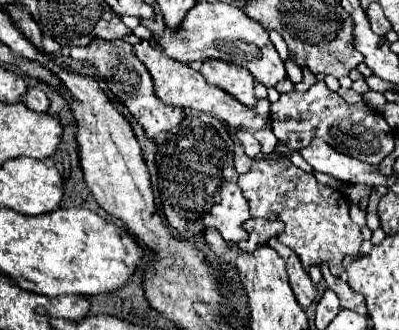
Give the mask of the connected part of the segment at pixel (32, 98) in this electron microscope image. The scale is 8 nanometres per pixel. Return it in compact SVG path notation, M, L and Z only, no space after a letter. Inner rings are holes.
M29 87L29 89L27 89L27 93L23 95L23 103L25 103L29 109L39 111L39 113L45 113L45 111L49 109L49 99L47 99L47 95L45 95L41 89L37 89L37 87Z

